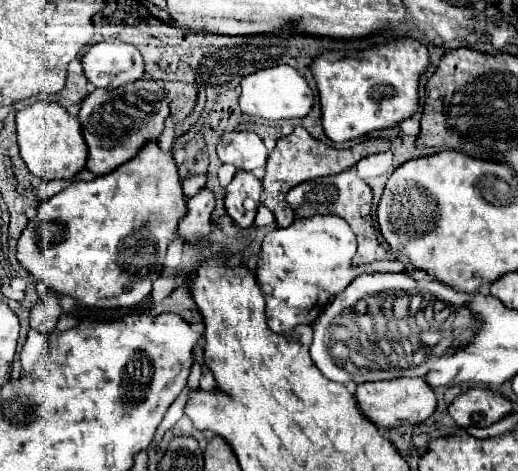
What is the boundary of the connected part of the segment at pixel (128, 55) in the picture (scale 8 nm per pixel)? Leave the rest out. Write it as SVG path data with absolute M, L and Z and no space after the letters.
M108 39L92 45L80 59L84 75L94 87L118 89L144 77L144 59L134 45Z

